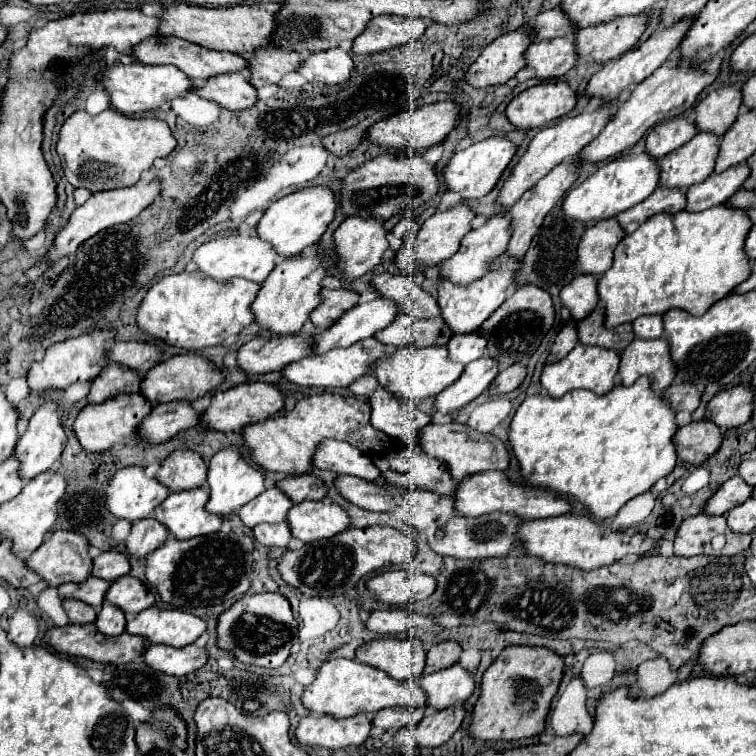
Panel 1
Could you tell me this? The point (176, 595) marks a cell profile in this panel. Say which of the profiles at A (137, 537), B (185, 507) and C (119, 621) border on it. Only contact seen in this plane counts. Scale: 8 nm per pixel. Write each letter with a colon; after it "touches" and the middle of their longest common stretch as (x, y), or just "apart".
A: touches (155, 549)
B: touches (192, 537)
C: apart

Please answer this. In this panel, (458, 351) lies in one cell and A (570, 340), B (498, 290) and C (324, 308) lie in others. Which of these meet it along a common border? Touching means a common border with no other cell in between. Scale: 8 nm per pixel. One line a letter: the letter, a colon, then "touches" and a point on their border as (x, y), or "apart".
A: apart
B: touches (465, 333)
C: apart

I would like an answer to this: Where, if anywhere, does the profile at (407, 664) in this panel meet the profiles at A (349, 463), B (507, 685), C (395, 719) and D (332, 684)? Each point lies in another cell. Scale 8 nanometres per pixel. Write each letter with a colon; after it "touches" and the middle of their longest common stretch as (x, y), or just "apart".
A: apart
B: apart
C: apart
D: touches (384, 671)

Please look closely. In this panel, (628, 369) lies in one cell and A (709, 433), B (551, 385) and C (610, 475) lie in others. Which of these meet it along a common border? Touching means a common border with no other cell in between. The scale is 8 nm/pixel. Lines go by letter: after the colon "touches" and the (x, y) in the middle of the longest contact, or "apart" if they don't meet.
A: apart
B: touches (617, 368)
C: touches (637, 379)

